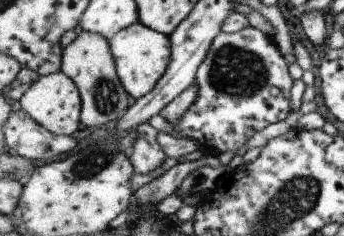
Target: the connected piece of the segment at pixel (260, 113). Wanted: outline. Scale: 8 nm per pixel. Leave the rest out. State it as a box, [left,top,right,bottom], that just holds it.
[171,25,294,153]

